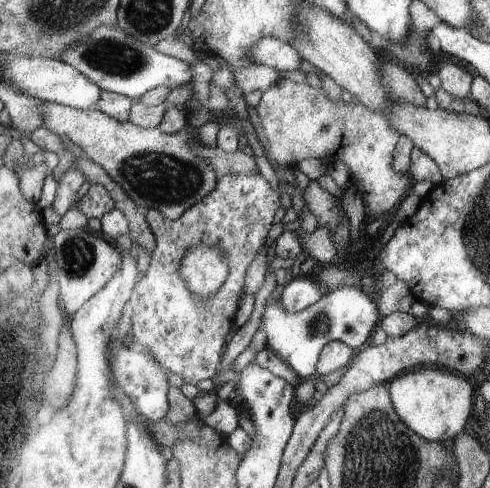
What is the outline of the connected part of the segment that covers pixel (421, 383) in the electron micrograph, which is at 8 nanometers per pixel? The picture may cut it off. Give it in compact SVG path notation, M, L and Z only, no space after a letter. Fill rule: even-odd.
M443 368L415 370L405 376L397 376L395 380L387 382L387 386L395 414L403 420L403 424L407 424L419 438L427 442L443 444L447 440L453 440L471 414L473 390L465 382L465 376L453 374L449 370Z

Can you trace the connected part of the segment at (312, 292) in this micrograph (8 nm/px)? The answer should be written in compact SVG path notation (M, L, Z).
M295 278L285 286L283 294L279 296L279 304L285 312L297 314L315 304L323 294L325 292L321 292L317 282L311 282L307 278Z

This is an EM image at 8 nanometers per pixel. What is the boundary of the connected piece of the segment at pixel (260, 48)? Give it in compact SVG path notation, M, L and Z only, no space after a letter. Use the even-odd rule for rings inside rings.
M261 38L249 52L253 64L275 68L277 72L293 72L301 68L303 56L287 42L275 38Z

